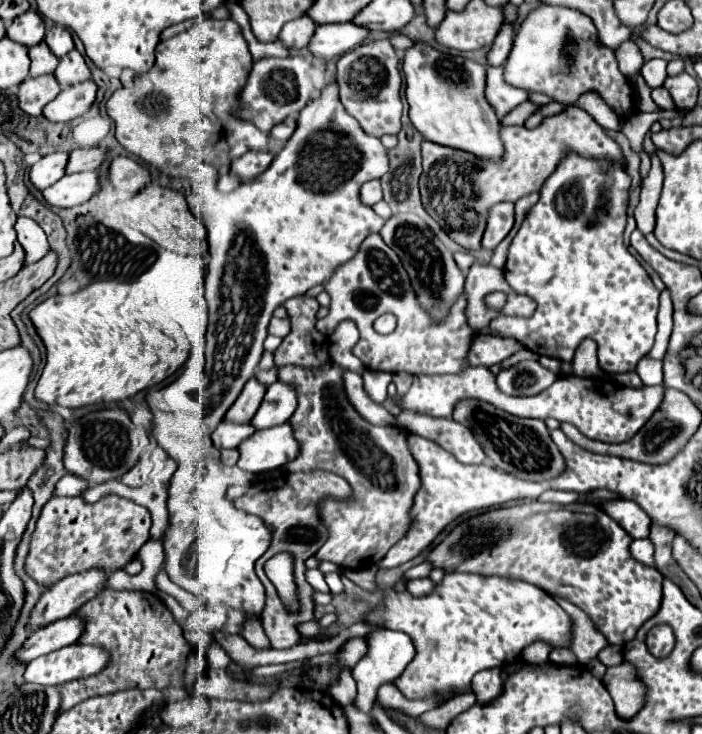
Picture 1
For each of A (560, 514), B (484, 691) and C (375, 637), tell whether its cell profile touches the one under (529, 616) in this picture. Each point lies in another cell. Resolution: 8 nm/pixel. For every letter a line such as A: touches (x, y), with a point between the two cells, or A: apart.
A: touches (504, 576)
B: touches (480, 671)
C: touches (413, 645)

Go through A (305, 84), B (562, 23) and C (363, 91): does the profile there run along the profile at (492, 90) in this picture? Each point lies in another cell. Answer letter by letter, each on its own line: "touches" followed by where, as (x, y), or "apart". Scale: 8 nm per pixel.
A: apart
B: touches (511, 84)
C: apart

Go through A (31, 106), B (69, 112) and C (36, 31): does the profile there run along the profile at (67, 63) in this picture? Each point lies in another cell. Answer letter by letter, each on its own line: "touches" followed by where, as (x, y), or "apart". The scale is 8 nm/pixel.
A: touches (57, 80)
B: touches (75, 83)
C: apart

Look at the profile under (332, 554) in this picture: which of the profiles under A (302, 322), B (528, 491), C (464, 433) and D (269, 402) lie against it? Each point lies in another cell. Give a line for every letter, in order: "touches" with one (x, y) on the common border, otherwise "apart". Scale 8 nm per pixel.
A: touches (305, 367)
B: touches (413, 498)
C: touches (403, 429)
D: touches (297, 395)

